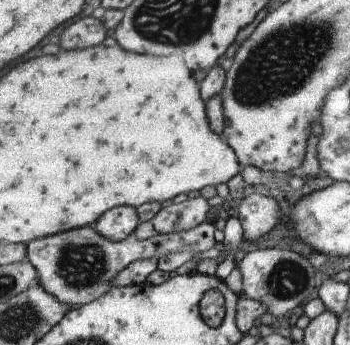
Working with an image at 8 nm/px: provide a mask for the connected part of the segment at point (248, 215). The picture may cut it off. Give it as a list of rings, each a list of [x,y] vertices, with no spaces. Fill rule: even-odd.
[[[261,194],[245,195],[236,204],[236,217],[243,228],[243,242],[256,242],[273,231],[279,223],[279,206],[275,198]]]

